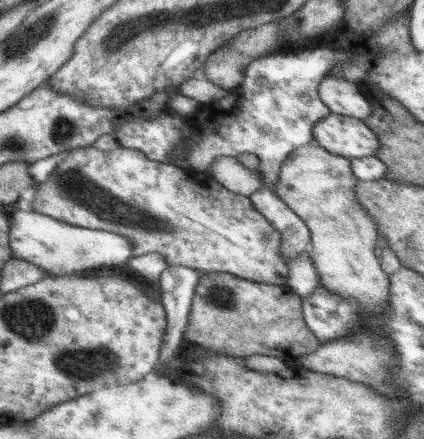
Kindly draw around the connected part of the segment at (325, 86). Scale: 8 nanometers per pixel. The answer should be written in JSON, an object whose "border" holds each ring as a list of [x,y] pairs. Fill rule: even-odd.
{"border":[[[329,75],[324,79],[320,84],[320,95],[333,113],[361,121],[373,113],[370,102],[358,91],[358,87],[338,75]]]}

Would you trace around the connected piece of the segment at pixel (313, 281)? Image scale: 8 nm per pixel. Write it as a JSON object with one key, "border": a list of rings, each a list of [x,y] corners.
{"border":[[[304,251],[287,262],[290,272],[288,272],[286,284],[302,298],[309,298],[316,292],[318,286],[321,286],[317,265],[308,254],[309,252]]]}

